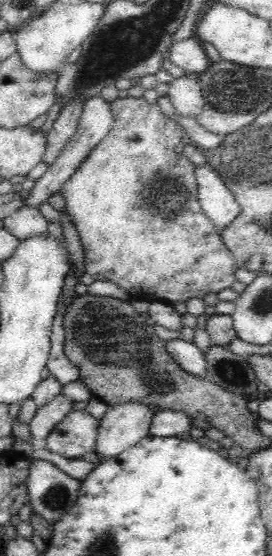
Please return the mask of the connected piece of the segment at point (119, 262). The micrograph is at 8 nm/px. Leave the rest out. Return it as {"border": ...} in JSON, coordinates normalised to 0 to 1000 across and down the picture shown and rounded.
{"border":[[[463,173],[426,176],[408,183],[412,203],[419,209],[415,228],[397,236],[375,254],[353,259],[353,264],[309,282],[294,291],[287,304],[261,311],[261,317],[232,329],[224,336],[228,354],[239,358],[239,379],[257,387],[257,397],[279,408],[301,444],[309,446],[309,487],[338,495],[349,504],[397,504],[426,509],[426,514],[463,522],[482,536],[515,536],[544,543],[563,540],[603,541],[610,545],[688,543],[706,536],[743,536],[761,527],[801,527],[860,509],[860,489],[879,482],[857,455],[831,444],[816,433],[816,424],[787,408],[787,403],[757,390],[735,369],[728,338],[717,317],[717,299],[684,281],[647,275],[647,261],[669,254],[680,237],[676,232],[603,207],[577,185],[551,187],[526,174],[500,176]]]}

